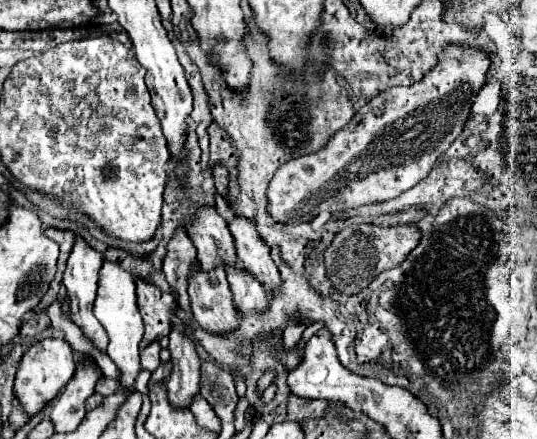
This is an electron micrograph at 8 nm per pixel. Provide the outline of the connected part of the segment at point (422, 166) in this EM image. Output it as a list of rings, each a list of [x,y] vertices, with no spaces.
[[[449,45],[439,57],[439,65],[435,65],[423,77],[423,81],[409,87],[391,87],[373,97],[365,107],[361,107],[353,115],[353,119],[341,129],[341,133],[335,133],[331,137],[331,141],[321,151],[297,157],[277,169],[267,187],[269,215],[273,217],[273,221],[287,225],[307,223],[321,211],[329,211],[331,215],[335,215],[353,207],[389,201],[417,185],[429,175],[435,161],[463,131],[463,121],[467,119],[471,103],[485,83],[487,69],[489,57],[483,51]]]

